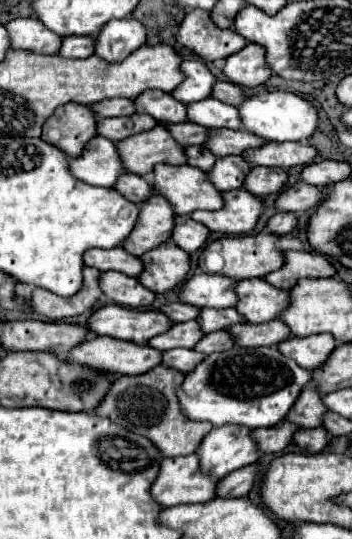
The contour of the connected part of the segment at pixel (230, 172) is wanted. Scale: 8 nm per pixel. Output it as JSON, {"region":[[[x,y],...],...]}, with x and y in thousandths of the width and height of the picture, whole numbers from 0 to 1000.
{"region":[[[642,289],[642,293],[619,293],[602,319],[597,319],[597,334],[608,338],[608,345],[625,356],[642,353],[670,353],[693,345],[699,323],[716,315],[716,304],[705,304],[688,289]]]}

